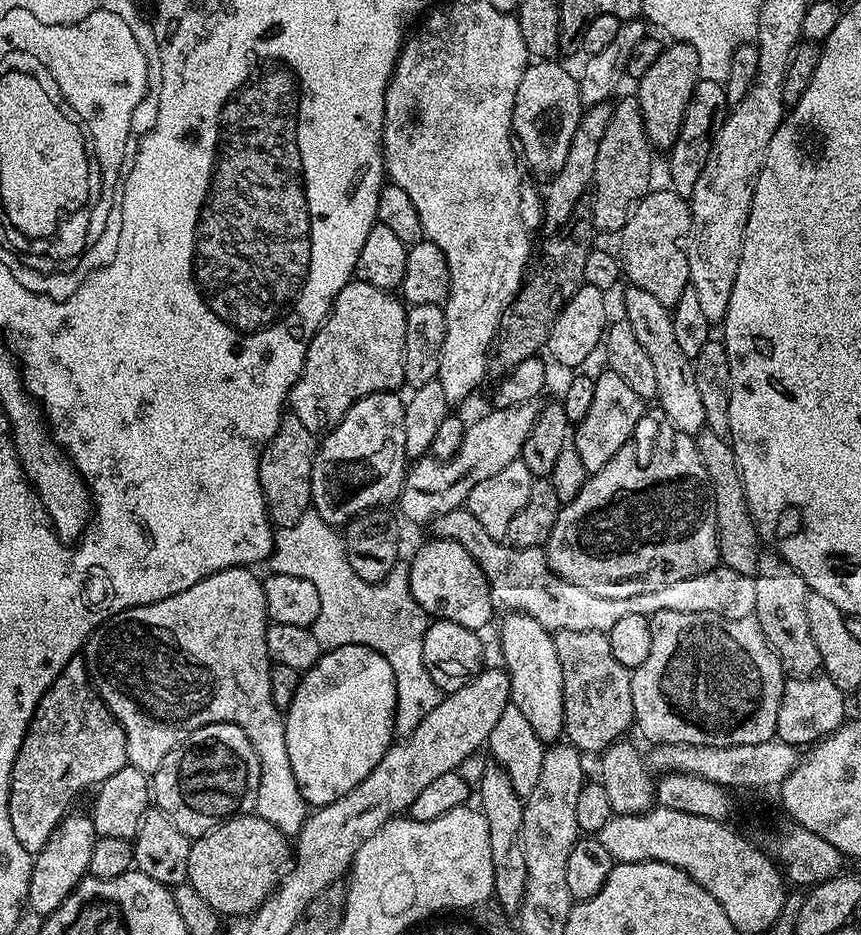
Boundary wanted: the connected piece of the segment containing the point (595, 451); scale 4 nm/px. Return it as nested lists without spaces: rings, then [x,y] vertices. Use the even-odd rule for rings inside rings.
[[[604,370],[601,376],[595,377],[595,381],[590,410],[574,428],[574,446],[589,474],[602,470],[602,466],[606,466],[606,462],[610,462],[610,458],[614,458],[614,454],[618,454],[618,450],[633,439],[632,431],[639,426],[640,415],[646,408],[645,401],[640,400],[630,386],[626,386],[617,372]]]

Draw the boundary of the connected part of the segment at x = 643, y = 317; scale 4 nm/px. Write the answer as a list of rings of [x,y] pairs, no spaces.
[[[625,287],[624,312],[623,315],[634,326],[634,334],[646,350],[650,362],[658,377],[658,394],[656,400],[664,411],[663,419],[672,424],[682,434],[695,437],[699,432],[705,431],[708,427],[706,422],[706,410],[702,407],[702,397],[698,395],[698,381],[694,378],[693,359],[682,352],[678,346],[677,336],[674,334],[673,313],[658,298],[646,294],[646,290]]]

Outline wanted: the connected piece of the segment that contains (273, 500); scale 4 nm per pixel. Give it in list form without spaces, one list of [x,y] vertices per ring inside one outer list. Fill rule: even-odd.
[[[281,415],[280,425],[260,455],[260,485],[268,503],[268,518],[277,529],[294,526],[312,503],[312,467],[318,447],[317,433],[308,429],[297,416]]]

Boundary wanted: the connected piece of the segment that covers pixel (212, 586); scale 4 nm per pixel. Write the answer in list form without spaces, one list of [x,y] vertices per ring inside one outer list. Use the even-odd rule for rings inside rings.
[[[248,566],[227,568],[221,572],[210,574],[202,582],[190,586],[190,590],[182,590],[170,598],[162,598],[153,604],[140,604],[136,608],[127,608],[114,614],[97,626],[84,641],[82,659],[88,665],[88,675],[92,677],[92,687],[95,688],[101,700],[107,704],[126,734],[126,754],[129,764],[133,764],[135,768],[143,772],[154,773],[158,770],[158,766],[162,766],[162,758],[166,758],[166,754],[170,754],[170,750],[174,750],[179,744],[183,744],[186,738],[190,738],[190,734],[194,734],[194,730],[211,724],[237,724],[246,734],[246,738],[250,738],[250,746],[254,746],[254,754],[260,763],[260,785],[254,809],[255,815],[261,816],[266,822],[273,824],[283,836],[295,838],[300,835],[302,826],[308,820],[310,806],[298,790],[294,770],[290,770],[290,754],[286,754],[286,734],[284,733],[284,718],[281,709],[276,708],[270,698],[270,670],[273,663],[266,650],[266,630],[270,621],[266,610],[266,594],[261,577],[259,575],[256,577],[252,572],[255,571]]]

